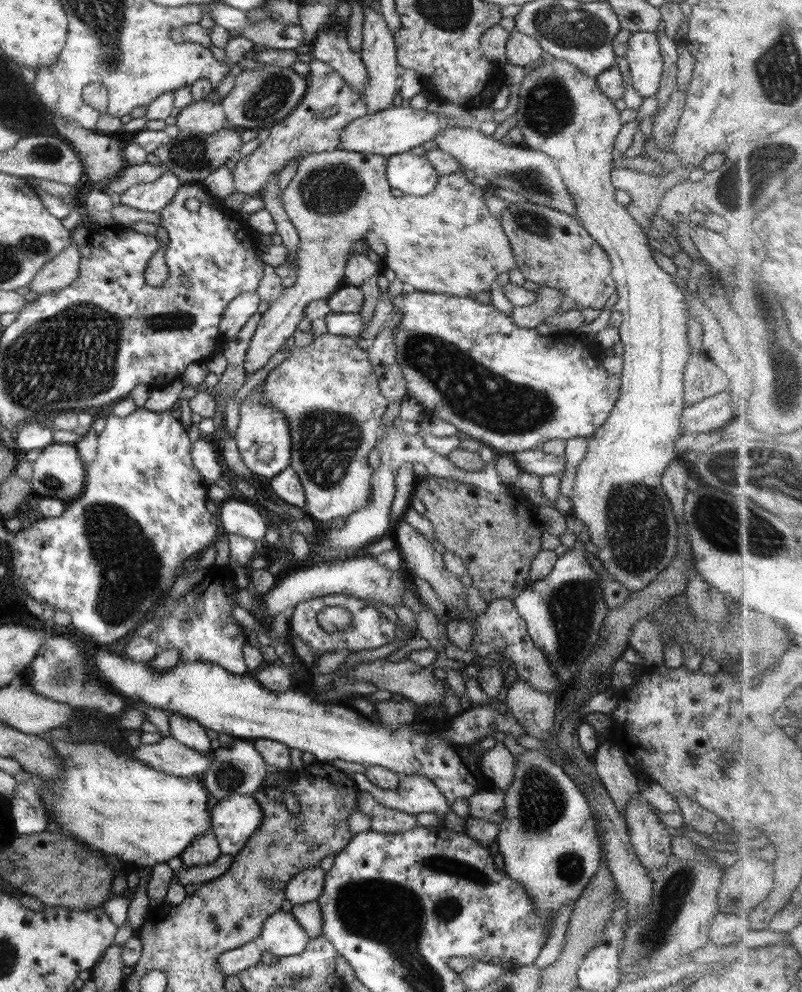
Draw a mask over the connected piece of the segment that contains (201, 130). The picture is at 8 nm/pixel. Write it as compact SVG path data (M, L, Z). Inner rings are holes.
M201 100L185 106L176 117L181 131L194 134L214 134L226 126L223 106L218 102Z

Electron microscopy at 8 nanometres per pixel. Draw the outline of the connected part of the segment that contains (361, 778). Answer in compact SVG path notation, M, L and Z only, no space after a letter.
M353 772L350 776L360 792L370 792L386 808L394 808L415 816L420 813L432 813L441 820L451 809L440 789L423 774L401 775L396 790L378 788L360 772Z

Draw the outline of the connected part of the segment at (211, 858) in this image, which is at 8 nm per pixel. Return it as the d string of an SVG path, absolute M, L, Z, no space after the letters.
M210 828L204 834L200 833L179 856L187 867L214 864L223 852L219 842Z

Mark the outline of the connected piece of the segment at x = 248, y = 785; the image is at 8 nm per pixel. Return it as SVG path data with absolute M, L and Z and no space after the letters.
M234 738L230 747L220 747L214 750L214 760L211 767L200 777L204 788L215 796L223 799L231 794L243 794L253 796L262 787L262 782L266 775L266 762L262 755L256 750L252 740Z

